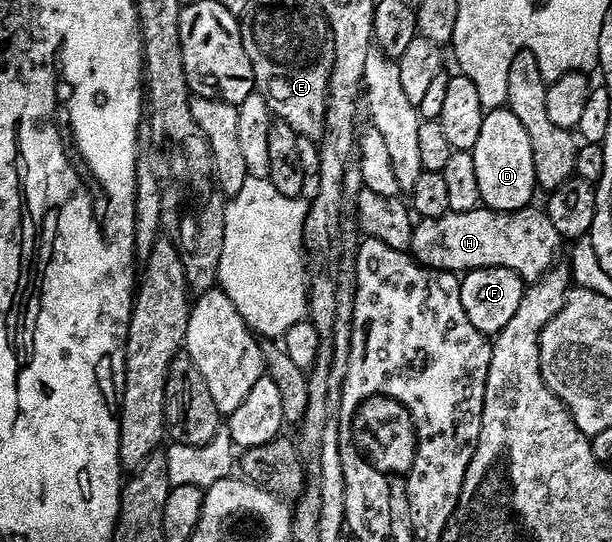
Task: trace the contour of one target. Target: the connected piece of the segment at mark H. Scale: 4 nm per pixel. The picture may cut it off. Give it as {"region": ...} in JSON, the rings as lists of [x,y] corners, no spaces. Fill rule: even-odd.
{"region":[[[476,208],[469,212],[449,212],[440,218],[419,218],[411,228],[409,253],[422,266],[433,270],[466,272],[500,266],[517,272],[524,283],[536,282],[556,265],[561,239],[557,228],[549,224],[542,210],[489,210]]]}

